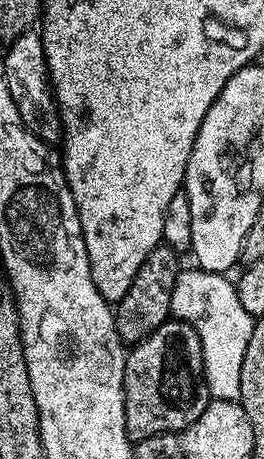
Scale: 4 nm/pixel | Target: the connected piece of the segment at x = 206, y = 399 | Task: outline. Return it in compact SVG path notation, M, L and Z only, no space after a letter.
M171 319L141 340L135 349L127 352L122 384L126 434L134 443L152 435L185 430L204 415L212 400L202 375L200 339L191 325Z

